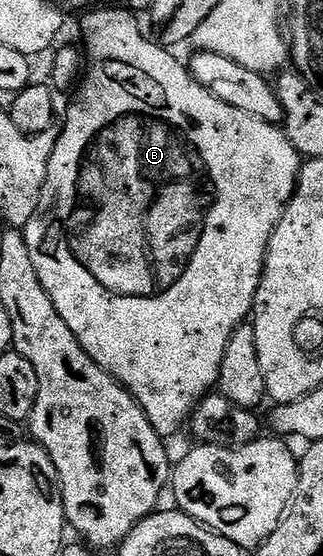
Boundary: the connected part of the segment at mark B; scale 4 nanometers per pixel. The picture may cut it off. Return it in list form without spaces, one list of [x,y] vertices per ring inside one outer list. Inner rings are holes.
[[[88,21],[84,25],[84,33],[89,37],[88,53],[92,56],[92,62],[89,65],[87,62],[86,76],[79,82],[75,90],[76,98],[64,117],[64,130],[56,137],[56,146],[52,148],[46,179],[38,199],[38,211],[34,211],[34,219],[30,219],[30,223],[22,229],[24,242],[26,247],[30,247],[34,271],[38,271],[38,279],[42,287],[46,287],[58,315],[66,319],[66,327],[74,331],[78,343],[82,343],[90,359],[94,359],[94,363],[103,367],[131,393],[148,416],[148,422],[154,427],[156,434],[168,439],[171,438],[171,433],[178,432],[183,425],[185,428],[193,409],[213,392],[220,379],[226,343],[230,343],[230,335],[234,335],[238,326],[249,320],[264,274],[268,244],[272,232],[282,219],[284,208],[290,203],[296,190],[296,178],[300,175],[302,158],[279,124],[263,121],[246,111],[238,111],[238,107],[230,107],[230,103],[222,103],[222,99],[215,97],[209,89],[202,87],[202,83],[192,78],[187,64],[179,65],[168,54],[171,52],[167,48],[160,47],[156,53],[151,39],[143,37],[138,30],[123,29],[120,25],[112,29],[108,21]],[[120,68],[133,73],[137,85],[129,87],[128,102],[125,105],[120,105],[117,109],[108,105],[104,109],[104,117],[100,117],[100,81],[107,79],[108,69]],[[148,73],[154,80],[160,81],[160,89],[152,85]]]

